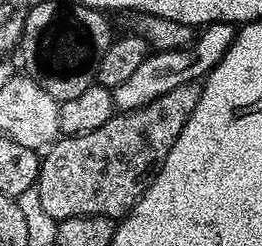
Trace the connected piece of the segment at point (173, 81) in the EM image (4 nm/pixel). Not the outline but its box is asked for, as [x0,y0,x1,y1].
[112,23,236,113]

